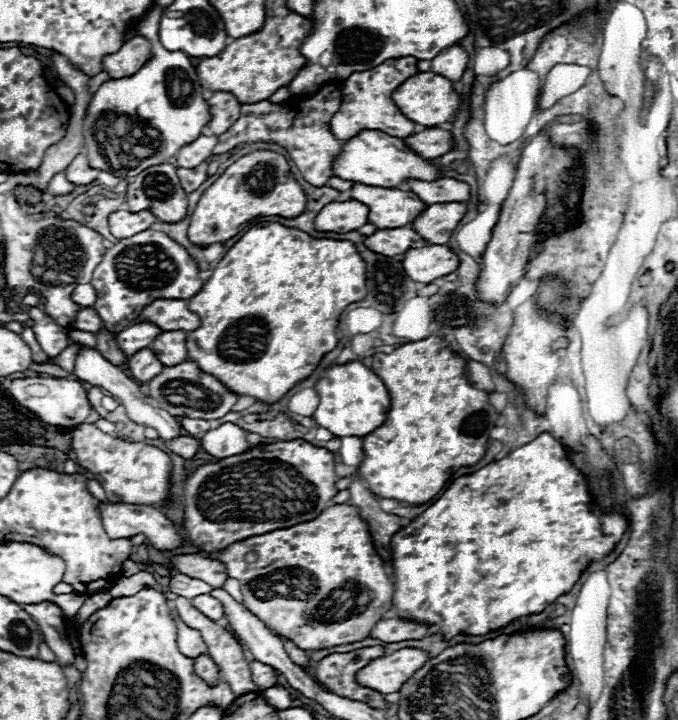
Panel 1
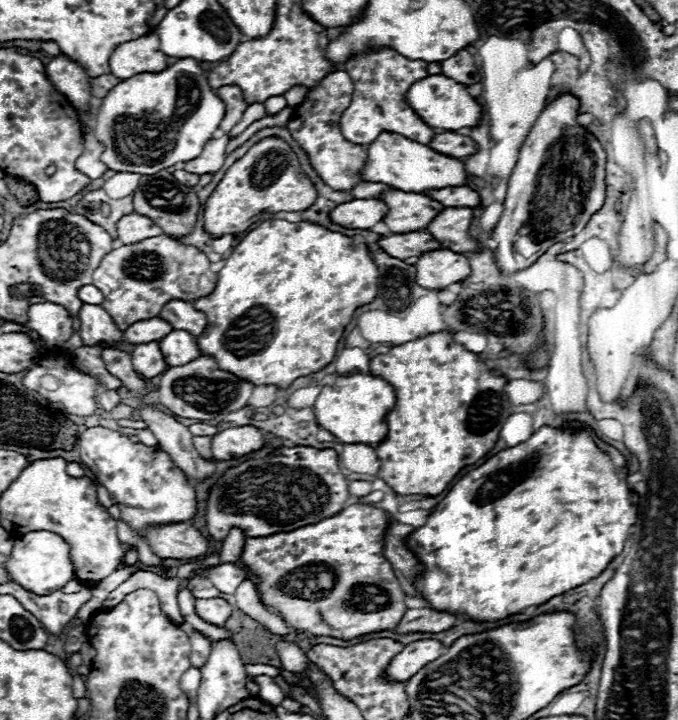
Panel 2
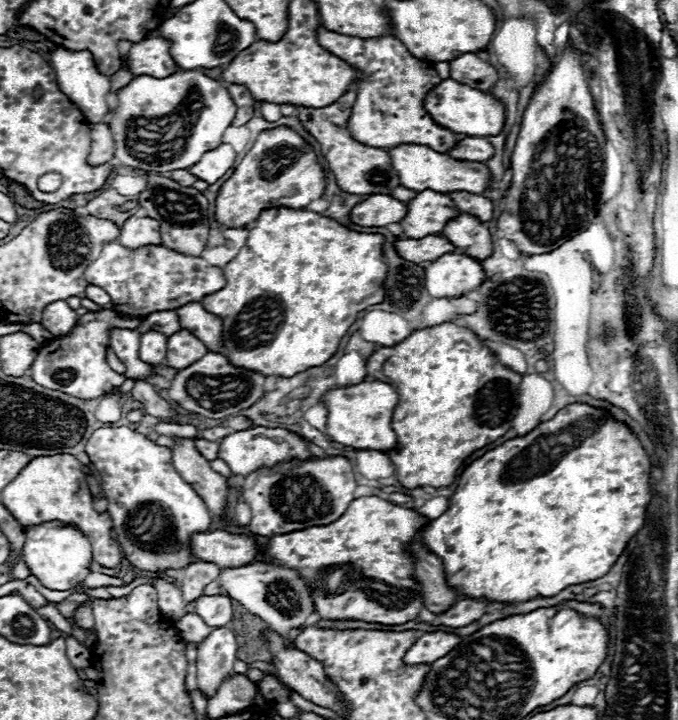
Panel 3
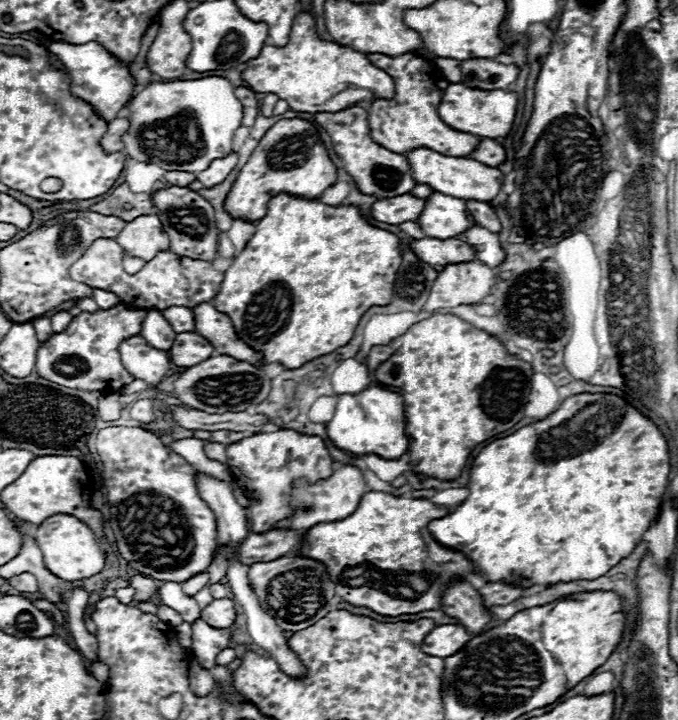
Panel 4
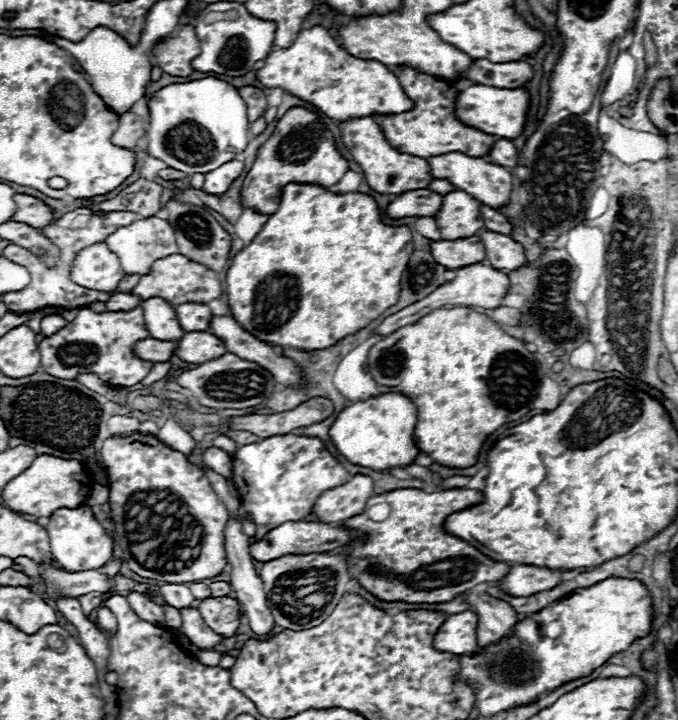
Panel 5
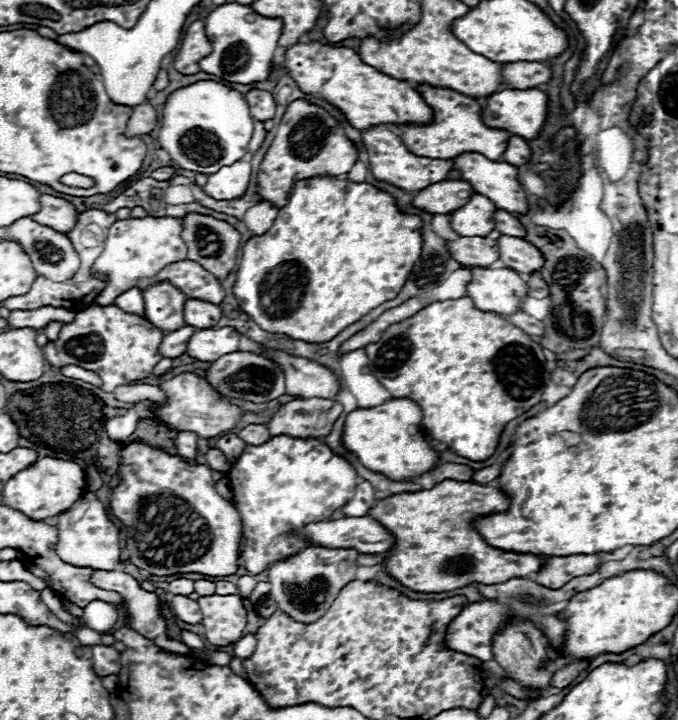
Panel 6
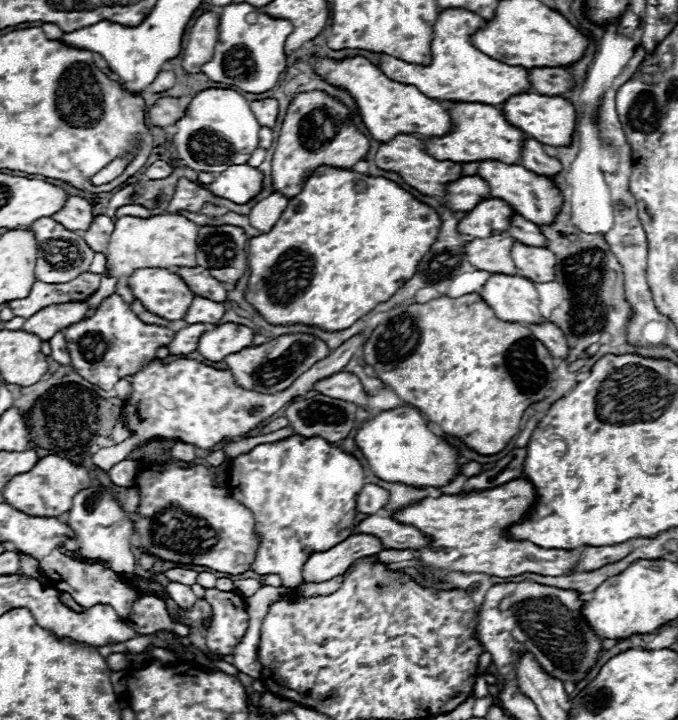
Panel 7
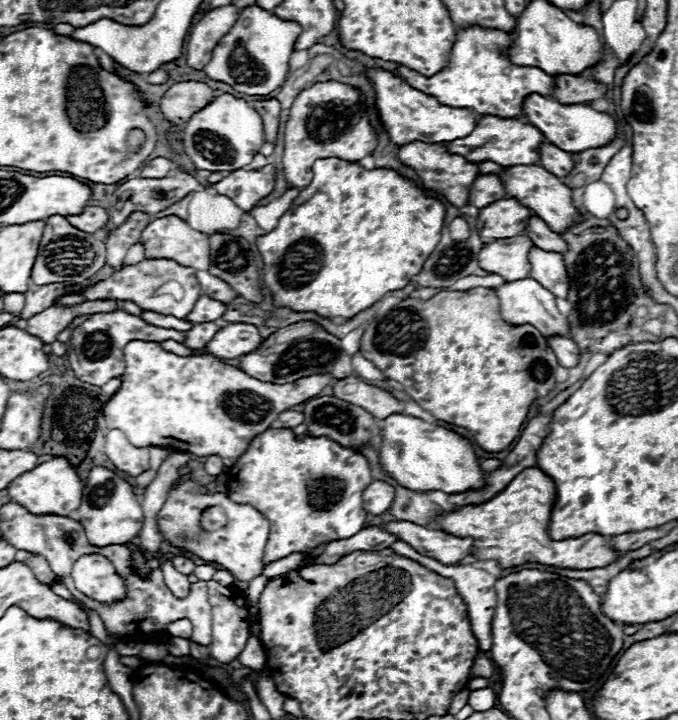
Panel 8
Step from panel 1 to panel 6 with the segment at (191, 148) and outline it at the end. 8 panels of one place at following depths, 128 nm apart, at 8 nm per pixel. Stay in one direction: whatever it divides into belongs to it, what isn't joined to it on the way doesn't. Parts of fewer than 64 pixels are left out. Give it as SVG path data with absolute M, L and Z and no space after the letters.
M240 160L232 166L222 166L216 174L208 176L206 186L202 186L202 190L216 198L216 200L232 200L232 198L240 198L244 196L248 182L250 182L250 162Z

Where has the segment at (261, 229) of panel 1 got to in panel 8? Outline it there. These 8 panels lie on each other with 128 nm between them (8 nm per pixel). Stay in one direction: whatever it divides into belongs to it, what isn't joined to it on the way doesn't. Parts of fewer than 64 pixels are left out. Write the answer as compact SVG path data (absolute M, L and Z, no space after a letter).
M322 158L316 160L312 166L312 182L300 192L300 196L292 202L290 210L280 218L276 230L264 234L258 238L258 250L262 254L264 260L264 284L266 288L270 288L270 292L274 294L274 300L278 306L288 306L296 312L316 312L324 318L352 318L354 314L366 310L368 306L372 306L376 300L380 300L386 292L390 290L400 290L404 288L412 276L420 274L428 254L436 248L438 240L440 240L440 230L444 224L444 214L446 208L438 198L426 196L424 190L420 190L412 180L400 176L396 170L392 168L374 168L374 170L366 170L362 168L358 162L346 162L346 160L338 160L338 158Z

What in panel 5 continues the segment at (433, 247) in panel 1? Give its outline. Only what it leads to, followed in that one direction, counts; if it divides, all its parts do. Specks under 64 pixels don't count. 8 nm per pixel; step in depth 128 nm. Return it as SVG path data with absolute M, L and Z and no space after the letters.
M472 264L472 266L462 266L456 270L456 278L438 286L432 294L428 294L426 298L422 298L420 302L414 302L412 306L402 308L398 314L392 314L388 318L384 318L384 322L380 326L374 328L374 334L382 334L388 336L392 332L396 332L400 326L406 324L414 324L418 322L422 316L426 316L428 312L442 308L442 306L474 306L474 308L486 308L486 310L494 310L502 304L502 298L508 294L508 286L510 286L510 278L486 264Z

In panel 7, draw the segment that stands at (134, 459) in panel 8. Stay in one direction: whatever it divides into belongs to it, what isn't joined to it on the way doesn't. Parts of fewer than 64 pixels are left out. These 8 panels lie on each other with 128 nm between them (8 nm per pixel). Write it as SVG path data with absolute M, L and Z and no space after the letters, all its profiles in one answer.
M126 458L126 460L118 462L116 466L112 466L112 468L108 470L108 476L112 478L112 482L114 482L116 486L132 486L132 484L136 482L138 466L140 466L138 460Z

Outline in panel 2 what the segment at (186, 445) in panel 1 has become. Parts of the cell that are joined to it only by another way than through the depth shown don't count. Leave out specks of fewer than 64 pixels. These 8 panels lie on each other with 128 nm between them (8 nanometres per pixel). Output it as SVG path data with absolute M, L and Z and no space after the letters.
M194 436L192 438L194 448L198 450L198 454L206 460L212 460L212 438L210 436Z

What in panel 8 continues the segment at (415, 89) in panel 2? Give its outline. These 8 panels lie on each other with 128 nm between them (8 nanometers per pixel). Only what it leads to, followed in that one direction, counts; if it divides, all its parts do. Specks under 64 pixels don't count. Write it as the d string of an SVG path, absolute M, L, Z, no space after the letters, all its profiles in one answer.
M532 94L526 98L524 116L530 124L534 124L544 134L544 138L550 144L554 144L566 152L584 152L588 148L606 146L618 134L618 124L610 114L598 112L584 104L560 104L552 98L544 98L540 94Z

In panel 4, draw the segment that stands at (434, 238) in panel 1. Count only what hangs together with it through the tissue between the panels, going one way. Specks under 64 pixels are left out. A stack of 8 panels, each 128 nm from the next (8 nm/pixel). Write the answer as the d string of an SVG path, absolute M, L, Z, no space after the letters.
M472 226L468 228L462 236L464 242L468 242L470 246L474 246L476 250L476 258L482 260L484 264L488 264L490 268L496 268L500 262L504 262L506 252L500 246L500 238L498 234L492 234L490 230L484 230L482 226Z

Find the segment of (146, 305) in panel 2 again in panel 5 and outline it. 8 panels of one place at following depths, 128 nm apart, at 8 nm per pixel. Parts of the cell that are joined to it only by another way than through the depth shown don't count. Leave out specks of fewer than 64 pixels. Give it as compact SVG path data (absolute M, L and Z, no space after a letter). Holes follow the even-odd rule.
M94 244L80 252L72 268L72 280L84 288L110 292L124 278L116 254L112 254L106 244ZM170 254L168 258L162 258L158 260L154 266L152 266L152 272L142 276L138 286L132 290L132 294L148 300L148 298L154 298L154 296L160 296L164 300L168 300L172 306L178 306L180 302L212 302L216 298L220 298L222 294L222 284L220 280L216 278L216 272L208 270L206 266L182 256L182 254Z

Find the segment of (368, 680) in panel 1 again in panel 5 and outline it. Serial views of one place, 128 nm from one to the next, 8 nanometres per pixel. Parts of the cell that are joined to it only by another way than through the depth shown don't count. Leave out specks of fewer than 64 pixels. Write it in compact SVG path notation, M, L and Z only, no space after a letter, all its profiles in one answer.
M472 610L452 614L436 632L434 648L450 654L474 654L478 650L476 642L478 616Z

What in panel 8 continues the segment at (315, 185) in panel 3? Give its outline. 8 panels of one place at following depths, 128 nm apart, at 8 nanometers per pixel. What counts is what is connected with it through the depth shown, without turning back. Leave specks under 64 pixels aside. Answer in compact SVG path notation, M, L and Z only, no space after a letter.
M336 80L318 82L296 96L290 118L286 122L282 156L284 176L294 188L304 188L310 184L312 164L318 158L340 158L358 162L360 158L372 154L372 150L378 146L378 132L370 126L370 122L356 122L364 114L364 110L358 108L358 98L358 88Z

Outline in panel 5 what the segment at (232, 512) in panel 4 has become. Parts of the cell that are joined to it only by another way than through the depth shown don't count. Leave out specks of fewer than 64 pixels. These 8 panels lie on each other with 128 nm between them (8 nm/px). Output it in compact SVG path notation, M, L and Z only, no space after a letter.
M230 516L228 520L228 526L226 526L226 558L228 558L228 564L230 564L230 586L232 586L232 592L236 596L236 600L242 604L242 610L248 618L248 624L250 628L258 634L258 636L264 636L264 634L270 634L272 628L274 628L274 618L272 618L272 608L270 608L270 602L268 602L268 596L266 596L266 590L264 590L264 582L260 580L260 576L256 574L254 570L254 564L250 560L250 554L248 554L248 536L242 532L242 522L234 520Z

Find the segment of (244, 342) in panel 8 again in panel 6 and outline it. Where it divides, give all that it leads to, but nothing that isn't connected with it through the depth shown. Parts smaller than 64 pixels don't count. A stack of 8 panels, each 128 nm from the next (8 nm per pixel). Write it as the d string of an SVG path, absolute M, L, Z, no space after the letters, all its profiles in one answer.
M224 326L218 330L212 330L212 328L196 330L188 342L186 354L202 362L214 362L224 354L236 352L240 346L240 336L242 334L230 326Z

